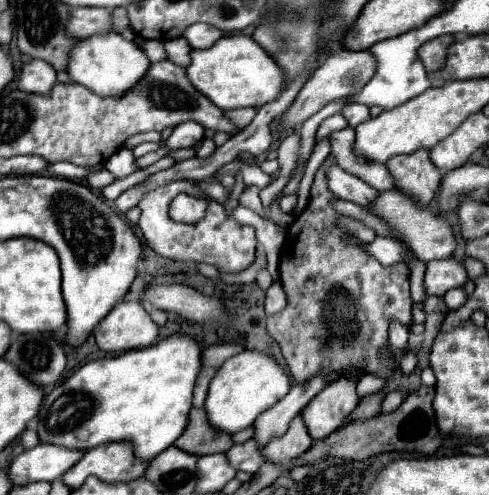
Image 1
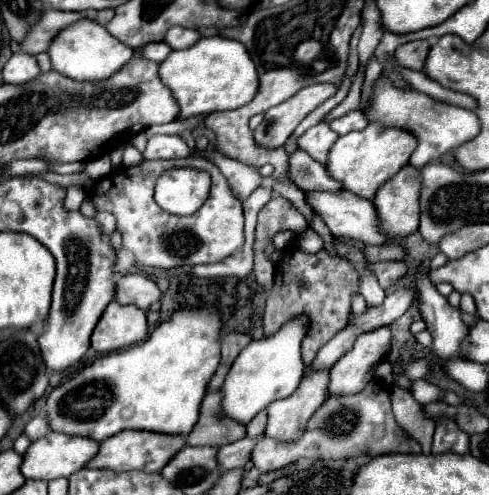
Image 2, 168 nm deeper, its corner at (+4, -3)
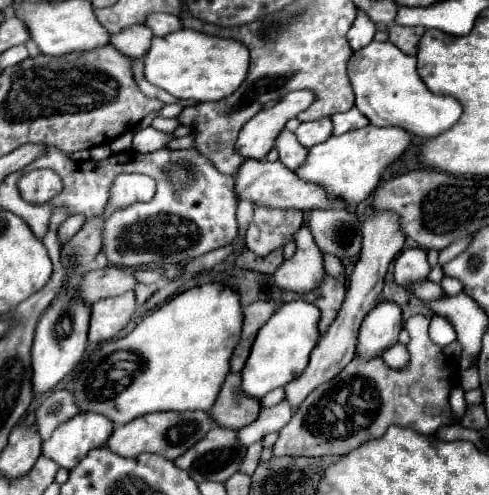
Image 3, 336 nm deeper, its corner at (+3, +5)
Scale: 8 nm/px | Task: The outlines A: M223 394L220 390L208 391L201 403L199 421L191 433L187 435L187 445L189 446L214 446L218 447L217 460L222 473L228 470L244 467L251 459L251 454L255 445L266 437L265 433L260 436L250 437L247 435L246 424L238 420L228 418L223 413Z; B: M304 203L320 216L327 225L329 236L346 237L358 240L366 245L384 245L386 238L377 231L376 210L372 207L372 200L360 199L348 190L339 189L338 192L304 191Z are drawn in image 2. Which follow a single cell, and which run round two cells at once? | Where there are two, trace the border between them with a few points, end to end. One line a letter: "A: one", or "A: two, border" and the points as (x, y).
A: two, border (246, 435), (232, 442), (218, 447)
B: one

